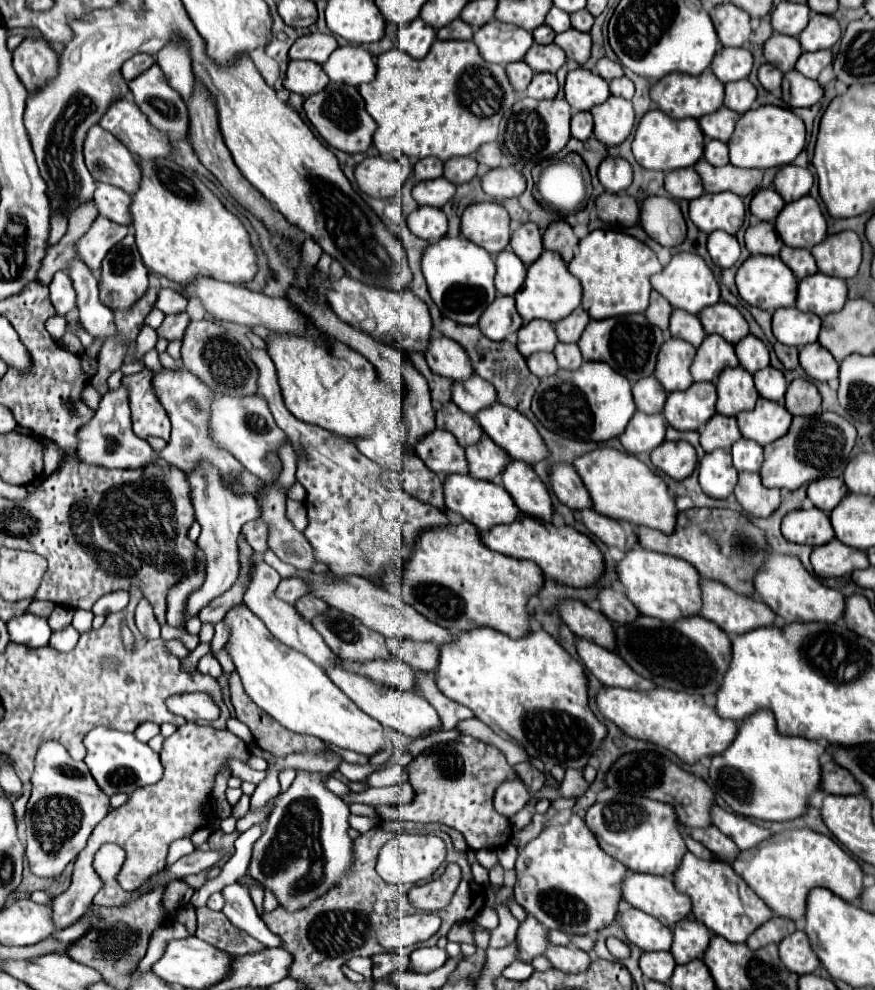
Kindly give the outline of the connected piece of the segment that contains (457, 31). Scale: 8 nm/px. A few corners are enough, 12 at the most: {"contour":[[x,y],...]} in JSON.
{"contour":[[455,19],[437,31],[437,39],[471,39],[473,27]]}

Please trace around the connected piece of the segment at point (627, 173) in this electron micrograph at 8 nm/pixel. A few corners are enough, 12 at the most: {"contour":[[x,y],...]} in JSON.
{"contour":[[621,157],[599,165],[599,181],[611,193],[631,185],[631,165]]}

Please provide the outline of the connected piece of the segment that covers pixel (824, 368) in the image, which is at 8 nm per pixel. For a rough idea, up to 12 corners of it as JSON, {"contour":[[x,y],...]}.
{"contour":[[819,343],[799,351],[799,363],[811,379],[837,379],[839,363]]}

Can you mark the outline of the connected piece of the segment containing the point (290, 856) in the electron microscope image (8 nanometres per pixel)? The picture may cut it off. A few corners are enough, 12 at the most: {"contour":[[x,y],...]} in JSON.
{"contour":[[297,771],[249,875],[291,913],[353,871],[347,803]]}

